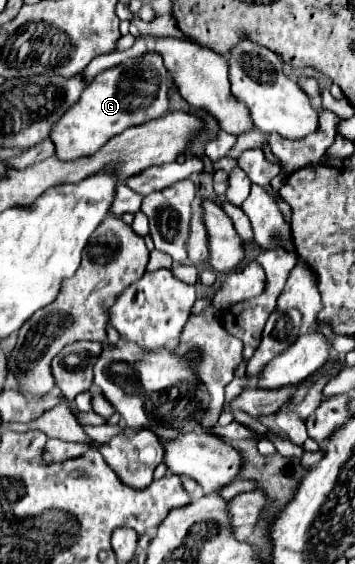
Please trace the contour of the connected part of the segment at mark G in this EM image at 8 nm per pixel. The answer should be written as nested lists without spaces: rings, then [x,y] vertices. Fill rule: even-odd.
[[[148,53],[140,59],[126,61],[118,67],[98,73],[82,91],[82,97],[56,121],[50,129],[50,141],[56,147],[56,157],[74,161],[94,155],[110,137],[128,127],[158,119],[168,111],[168,71],[158,55]]]

